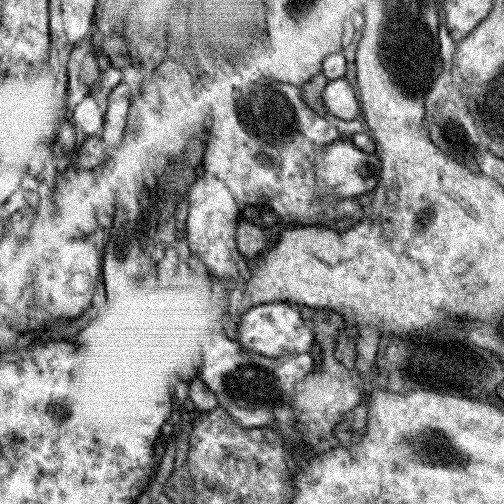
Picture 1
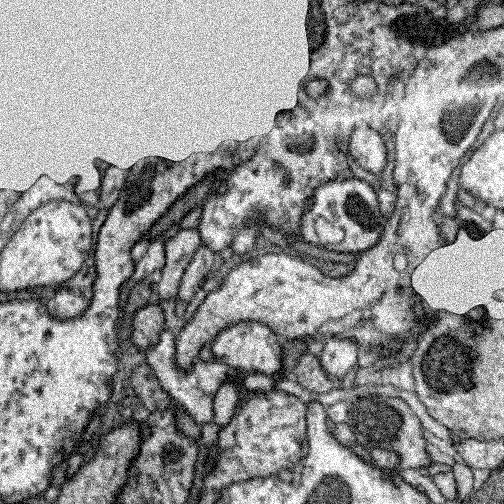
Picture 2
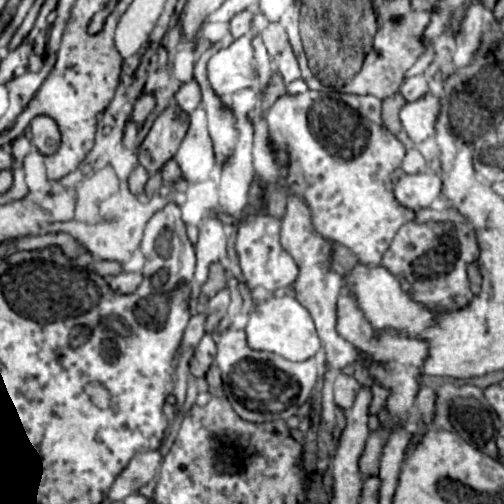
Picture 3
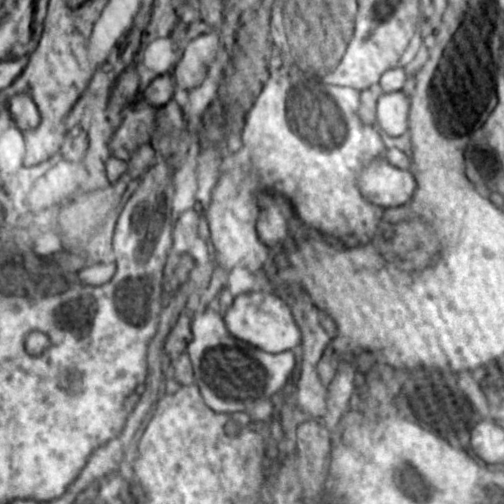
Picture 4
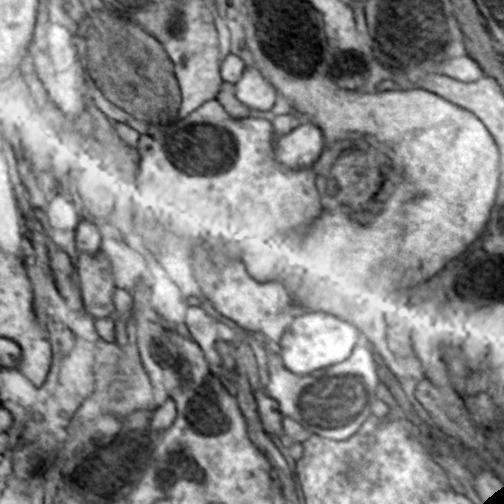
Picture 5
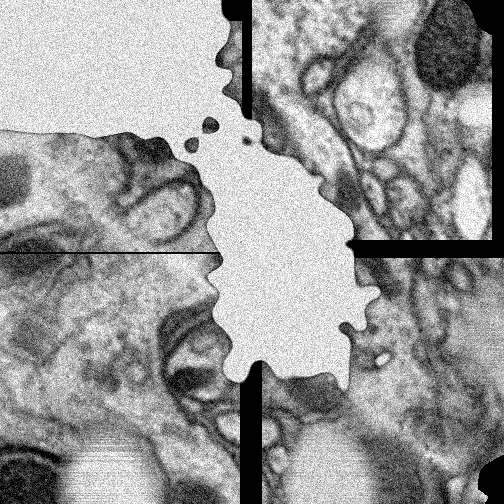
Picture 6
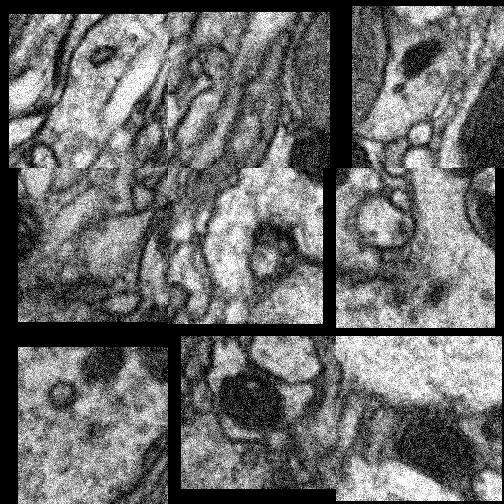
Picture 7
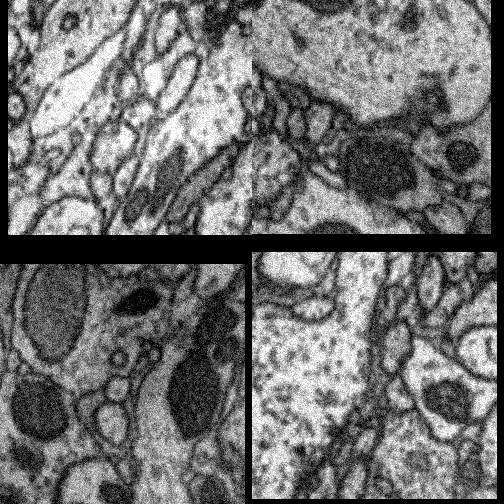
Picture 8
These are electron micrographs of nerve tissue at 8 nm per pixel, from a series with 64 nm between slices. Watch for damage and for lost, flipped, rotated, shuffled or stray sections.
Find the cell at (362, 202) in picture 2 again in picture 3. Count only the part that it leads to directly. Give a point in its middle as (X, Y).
(420, 192)

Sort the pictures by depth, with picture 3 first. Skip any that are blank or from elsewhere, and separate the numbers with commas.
3, 5, 4, 7, 1, 8, 6, 2

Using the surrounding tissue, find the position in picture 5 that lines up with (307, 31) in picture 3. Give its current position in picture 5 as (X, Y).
(116, 97)

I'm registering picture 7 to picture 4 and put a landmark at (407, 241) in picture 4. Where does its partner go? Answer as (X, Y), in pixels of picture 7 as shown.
(406, 281)

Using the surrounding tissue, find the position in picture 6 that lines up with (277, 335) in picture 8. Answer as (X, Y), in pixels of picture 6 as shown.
(323, 32)

